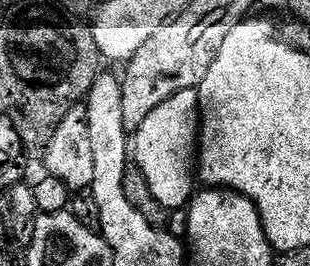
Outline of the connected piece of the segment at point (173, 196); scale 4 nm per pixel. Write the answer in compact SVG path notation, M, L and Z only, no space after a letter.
M200 90L178 91L170 99L150 112L146 121L134 134L134 163L140 168L140 177L150 183L154 199L170 211L183 210L193 200L198 185L198 142L200 140Z

